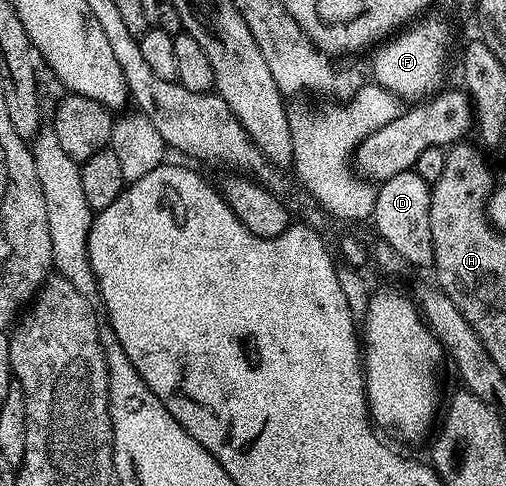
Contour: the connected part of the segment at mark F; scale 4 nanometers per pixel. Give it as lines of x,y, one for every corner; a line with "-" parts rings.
424,16
386,38
370,54
370,80
407,103
419,103
424,99
430,99
445,85
443,76
447,73
447,52
451,49
451,33
441,18
431,16

